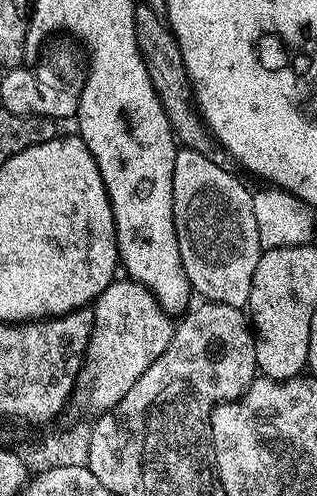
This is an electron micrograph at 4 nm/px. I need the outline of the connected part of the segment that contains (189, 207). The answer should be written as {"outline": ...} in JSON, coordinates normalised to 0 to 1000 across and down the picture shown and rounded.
{"outline":[[[568,298],[546,329],[546,450],[558,466],[571,530],[606,585],[656,607],[767,623],[792,593],[798,546],[811,546],[823,496],[811,440],[798,433],[795,383],[776,381],[741,353],[732,343],[685,337],[685,329],[647,321],[647,313],[621,313],[621,304]]]}

